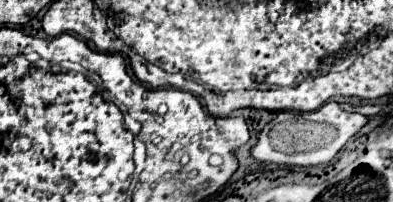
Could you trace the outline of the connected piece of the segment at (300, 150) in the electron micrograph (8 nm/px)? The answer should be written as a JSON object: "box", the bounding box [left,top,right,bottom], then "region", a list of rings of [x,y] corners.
{"box":[251,101,369,167],"region":[[[329,101],[317,111],[309,113],[293,113],[281,111],[267,127],[263,127],[257,145],[251,149],[251,155],[257,161],[269,161],[279,165],[299,165],[299,167],[313,167],[325,165],[335,159],[339,149],[359,133],[363,125],[367,125],[369,117],[361,113],[349,113],[339,107],[339,103]]]}

